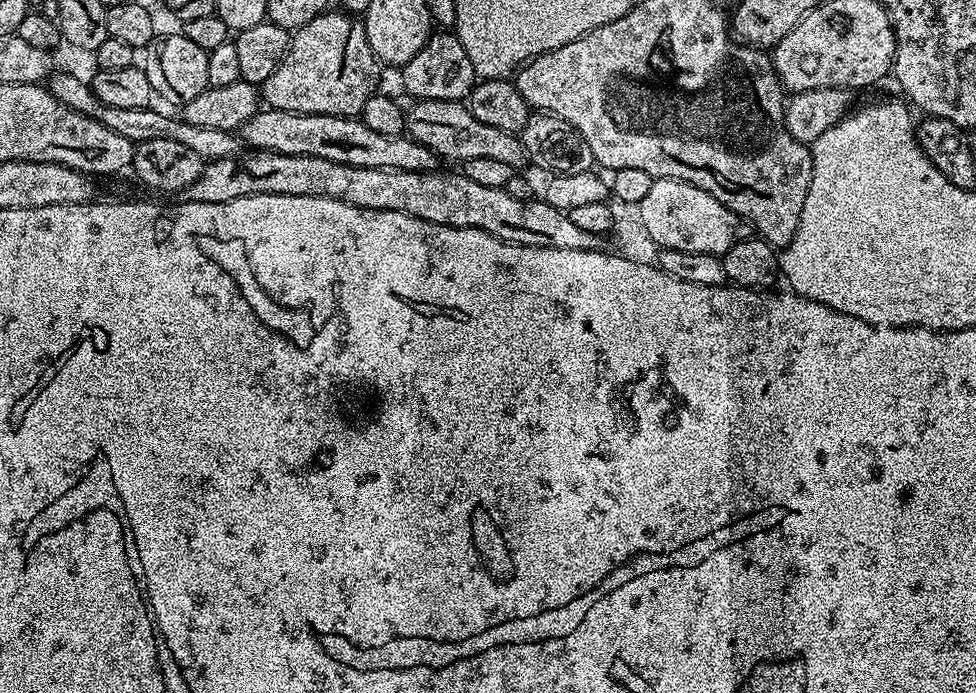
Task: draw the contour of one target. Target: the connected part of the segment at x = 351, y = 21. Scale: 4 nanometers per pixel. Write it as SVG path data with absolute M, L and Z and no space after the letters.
M325 10L291 33L288 53L278 70L266 78L262 86L262 100L267 107L297 112L298 114L326 114L327 116L359 117L371 96L377 95L382 65L377 60L366 38L364 21L353 18L343 10Z

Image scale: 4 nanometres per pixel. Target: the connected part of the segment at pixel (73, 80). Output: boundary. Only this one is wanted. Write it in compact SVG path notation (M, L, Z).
M57 71L50 80L50 90L54 94L54 98L58 98L58 102L62 102L82 114L93 116L98 122L110 126L110 130L118 130L118 134L122 134L122 138L130 138L133 145L150 142L154 138L170 138L182 146L187 146L189 150L194 150L194 154L201 156L205 162L234 156L241 151L242 144L236 132L214 130L207 126L190 126L190 122L186 122L183 118L176 117L175 120L174 117L159 112L159 107L156 106L138 110L126 110L123 106L111 108L93 94L92 85L87 79L79 80L72 72L59 72Z

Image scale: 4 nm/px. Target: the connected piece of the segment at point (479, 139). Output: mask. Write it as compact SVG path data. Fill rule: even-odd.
M416 100L406 113L406 132L443 159L445 156L448 160L463 162L470 158L494 158L497 162L506 162L513 170L523 169L526 164L524 143L517 133L478 122L470 114L467 103L458 100Z

